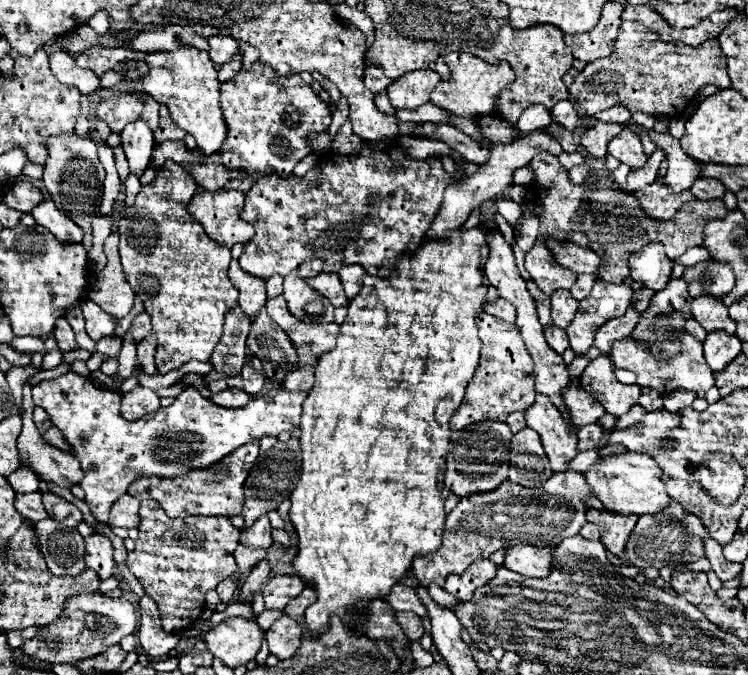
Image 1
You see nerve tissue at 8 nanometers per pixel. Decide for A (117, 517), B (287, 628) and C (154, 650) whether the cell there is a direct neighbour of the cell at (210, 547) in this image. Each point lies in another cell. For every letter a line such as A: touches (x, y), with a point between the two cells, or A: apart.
A: touches (138, 514)
B: apart
C: touches (159, 616)

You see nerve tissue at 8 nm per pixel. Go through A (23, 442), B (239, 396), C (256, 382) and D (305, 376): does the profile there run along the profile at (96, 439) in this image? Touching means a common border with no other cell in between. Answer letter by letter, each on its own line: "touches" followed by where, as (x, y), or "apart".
A: touches (80, 466)
B: touches (228, 407)
C: touches (258, 394)
D: touches (293, 390)

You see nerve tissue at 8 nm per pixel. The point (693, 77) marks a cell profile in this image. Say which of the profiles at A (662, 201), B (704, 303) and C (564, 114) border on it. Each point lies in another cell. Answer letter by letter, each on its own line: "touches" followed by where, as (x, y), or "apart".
A: apart
B: apart
C: touches (575, 103)

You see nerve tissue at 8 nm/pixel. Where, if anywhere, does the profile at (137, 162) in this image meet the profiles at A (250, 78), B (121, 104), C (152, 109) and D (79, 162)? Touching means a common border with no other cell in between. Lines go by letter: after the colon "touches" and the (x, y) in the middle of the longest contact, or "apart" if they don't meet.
A: touches (150, 160)
B: touches (129, 123)
C: touches (148, 124)
D: apart

